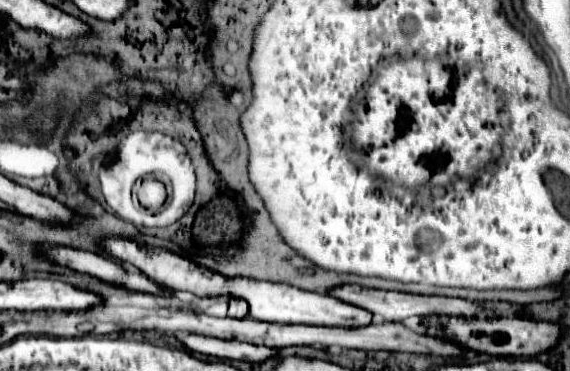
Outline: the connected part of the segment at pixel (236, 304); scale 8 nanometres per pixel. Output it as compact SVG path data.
M230 299L230 309L228 309L228 317L234 319L244 319L248 315L248 303L244 299Z

